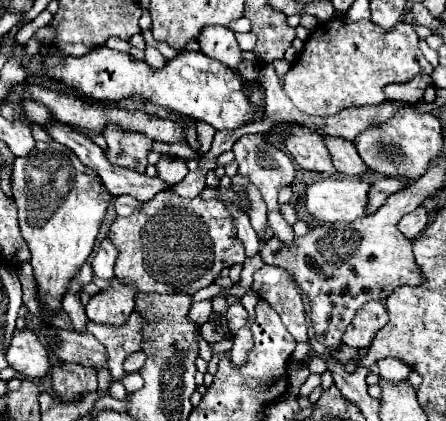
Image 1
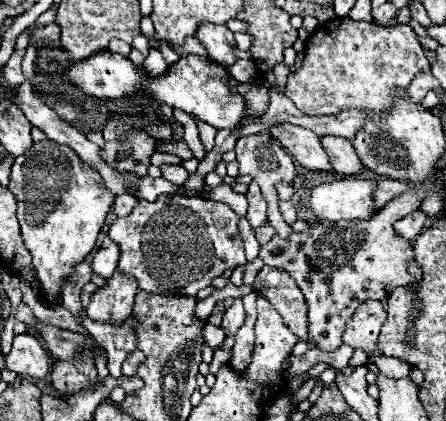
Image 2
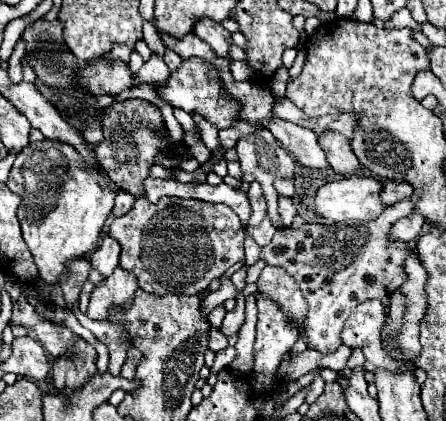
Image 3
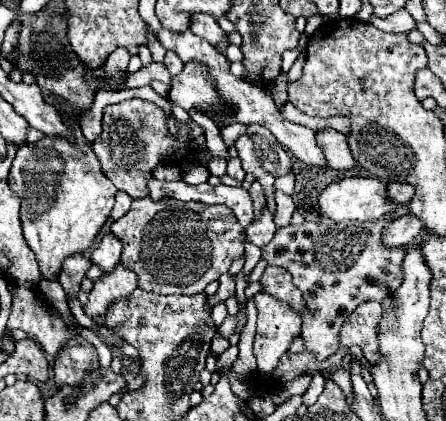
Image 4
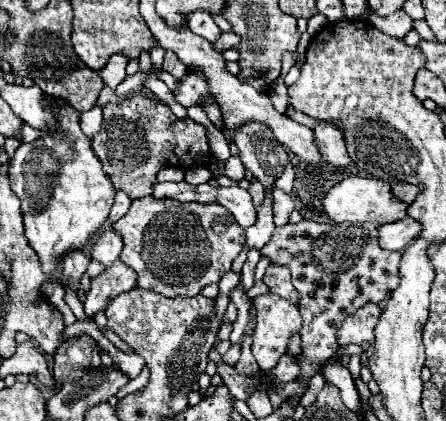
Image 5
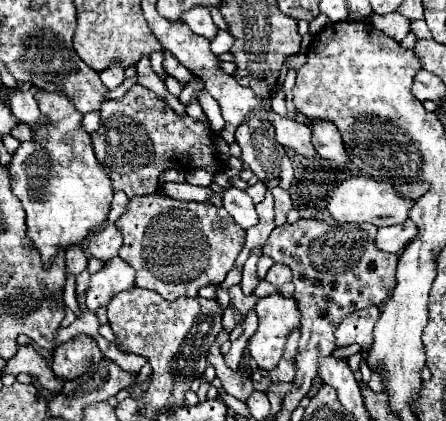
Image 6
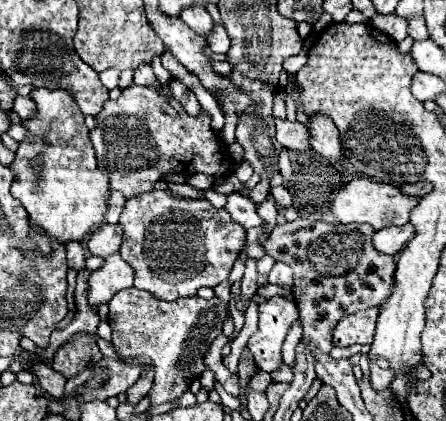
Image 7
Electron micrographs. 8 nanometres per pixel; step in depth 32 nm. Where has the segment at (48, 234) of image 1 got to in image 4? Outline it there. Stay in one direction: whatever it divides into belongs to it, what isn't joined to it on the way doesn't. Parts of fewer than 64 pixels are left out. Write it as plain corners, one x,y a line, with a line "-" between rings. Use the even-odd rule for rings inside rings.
44,136
34,144
18,148
10,168
8,186
22,200
20,222
26,244
36,254
40,272
46,280
56,280
62,262
74,254
82,254
94,246
98,232
108,220
116,186
104,176
94,152
80,152
68,140
52,140

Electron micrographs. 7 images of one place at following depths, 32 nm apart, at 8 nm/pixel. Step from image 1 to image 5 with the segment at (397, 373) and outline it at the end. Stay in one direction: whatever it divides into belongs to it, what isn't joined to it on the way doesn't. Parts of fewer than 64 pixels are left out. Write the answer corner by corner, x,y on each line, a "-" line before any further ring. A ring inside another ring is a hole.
372,302
372,304
364,304
352,316
348,316
338,330
340,347
356,344
364,350
364,354
368,358
372,358
375,340
374,329
378,324
380,314
382,314
382,308

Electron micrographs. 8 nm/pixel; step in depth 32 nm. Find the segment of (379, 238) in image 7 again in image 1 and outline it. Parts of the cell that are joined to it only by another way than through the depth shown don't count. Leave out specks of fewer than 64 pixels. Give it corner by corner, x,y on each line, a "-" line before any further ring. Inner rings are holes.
418,206
414,212
406,214
400,220
400,232
404,232
404,236
414,240
426,228
426,224
428,224
428,212
426,212
424,206

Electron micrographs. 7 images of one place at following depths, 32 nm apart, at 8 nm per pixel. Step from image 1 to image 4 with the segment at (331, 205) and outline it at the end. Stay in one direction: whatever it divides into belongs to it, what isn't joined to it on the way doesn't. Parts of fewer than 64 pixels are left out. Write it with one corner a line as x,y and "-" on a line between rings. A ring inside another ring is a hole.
360,176
344,178
340,182
328,184
318,196
318,212
334,222
342,222
342,220
372,222
392,212
392,208
396,208
396,204
386,202
386,182
380,182
378,178
360,178

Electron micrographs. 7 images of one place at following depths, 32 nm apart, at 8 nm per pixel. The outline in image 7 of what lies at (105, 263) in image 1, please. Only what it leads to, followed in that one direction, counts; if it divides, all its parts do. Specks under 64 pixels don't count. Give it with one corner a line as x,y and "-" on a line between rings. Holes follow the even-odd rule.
102,224
88,240
88,250
94,256
108,258
120,250
120,244
122,244
122,230
112,224

